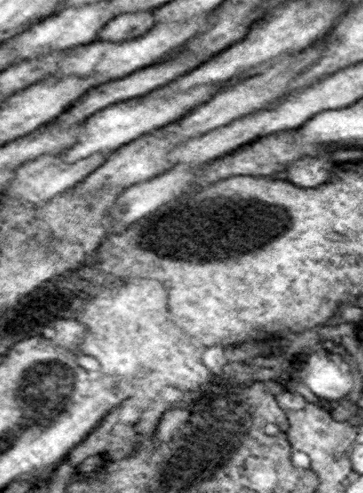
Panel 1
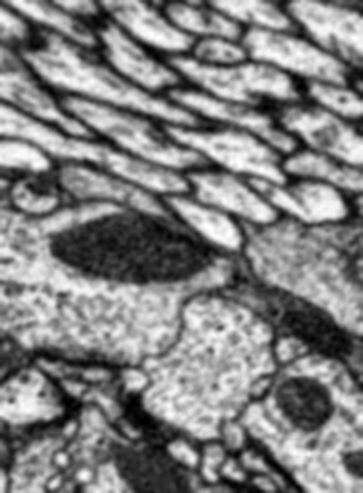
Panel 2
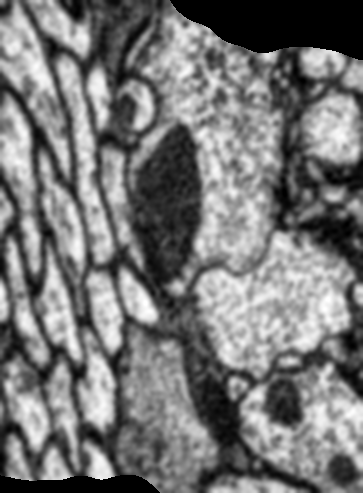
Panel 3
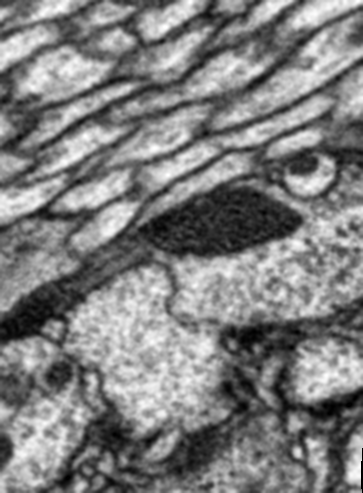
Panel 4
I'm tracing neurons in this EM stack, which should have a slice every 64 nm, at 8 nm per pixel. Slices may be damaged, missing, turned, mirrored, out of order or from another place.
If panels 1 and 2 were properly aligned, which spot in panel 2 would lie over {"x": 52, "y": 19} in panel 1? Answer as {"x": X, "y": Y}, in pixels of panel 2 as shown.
{"x": 287, "y": 37}

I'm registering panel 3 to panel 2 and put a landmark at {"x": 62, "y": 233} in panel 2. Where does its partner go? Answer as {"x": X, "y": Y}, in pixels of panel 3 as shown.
{"x": 164, "y": 138}

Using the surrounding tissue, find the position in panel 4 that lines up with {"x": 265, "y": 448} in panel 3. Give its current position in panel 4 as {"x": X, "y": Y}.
{"x": 2, "y": 370}

